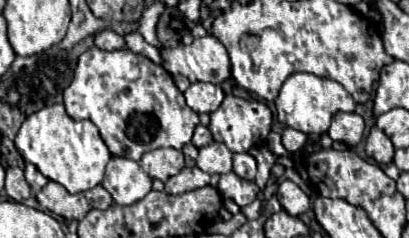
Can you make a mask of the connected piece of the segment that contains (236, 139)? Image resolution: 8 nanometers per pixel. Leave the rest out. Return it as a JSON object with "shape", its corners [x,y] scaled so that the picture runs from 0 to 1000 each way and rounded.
{"shape":[[[550,399],[535,458],[516,475],[511,550],[526,592],[550,601],[570,643],[594,643],[594,634],[609,634],[619,609],[633,609],[653,584],[653,567],[663,550],[663,517],[667,517],[667,475],[648,433],[623,424],[623,416],[609,424],[594,408]]]}

